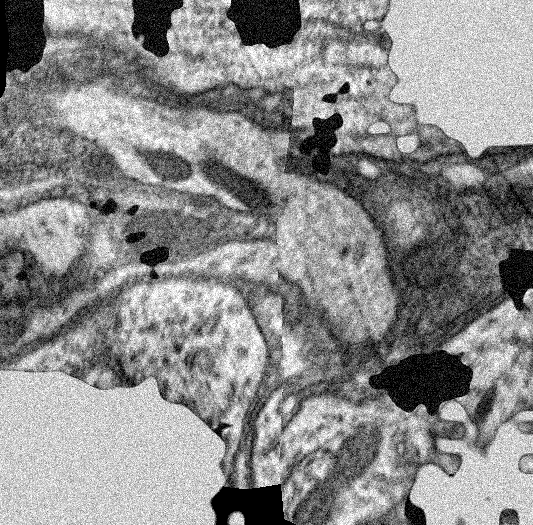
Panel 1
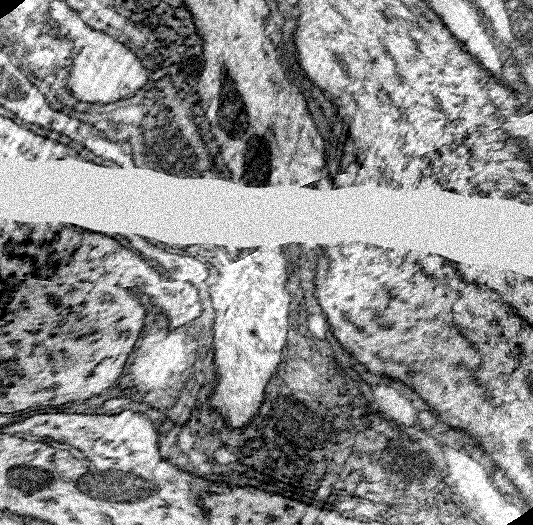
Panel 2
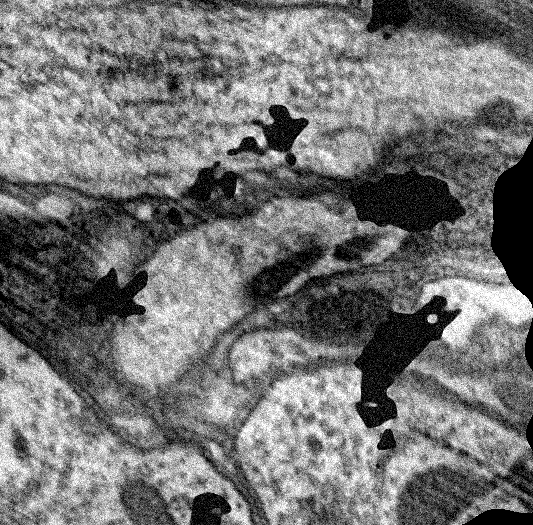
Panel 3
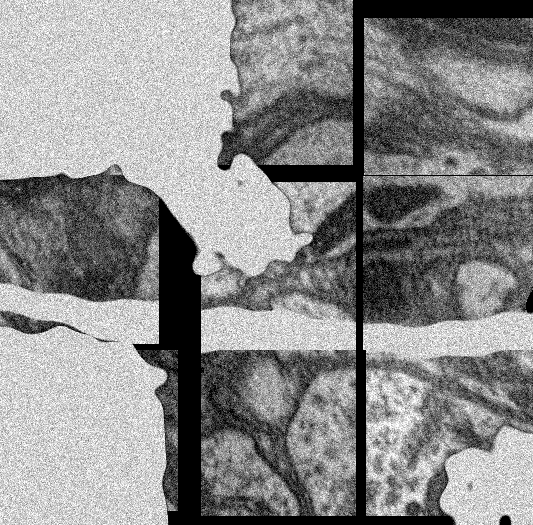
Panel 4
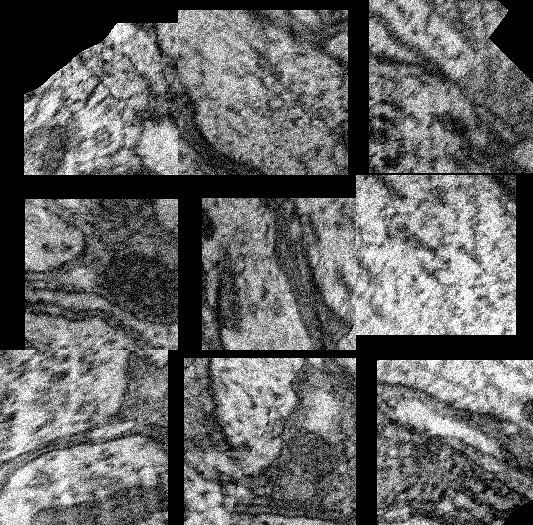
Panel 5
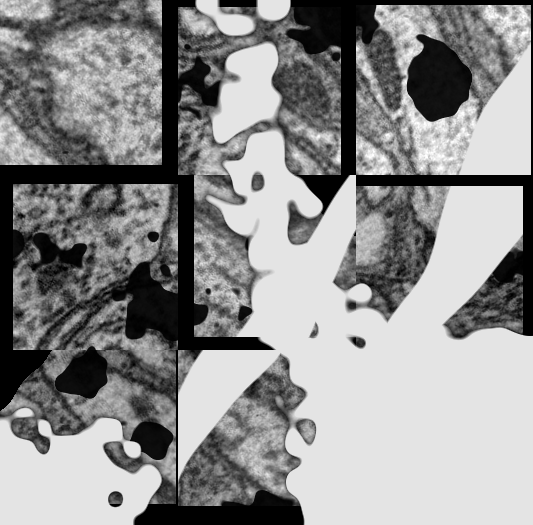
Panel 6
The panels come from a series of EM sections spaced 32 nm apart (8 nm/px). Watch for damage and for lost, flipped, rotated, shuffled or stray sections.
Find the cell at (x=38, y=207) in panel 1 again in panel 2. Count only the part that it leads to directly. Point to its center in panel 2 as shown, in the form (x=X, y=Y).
(x=105, y=70)

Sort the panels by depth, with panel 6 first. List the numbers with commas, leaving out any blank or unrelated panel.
6, 4, 2, 1, 3, 5

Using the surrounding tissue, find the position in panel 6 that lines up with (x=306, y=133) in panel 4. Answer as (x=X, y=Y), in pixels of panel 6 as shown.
(x=426, y=18)

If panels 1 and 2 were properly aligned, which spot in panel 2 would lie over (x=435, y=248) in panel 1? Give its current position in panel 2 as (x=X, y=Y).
(x=310, y=422)

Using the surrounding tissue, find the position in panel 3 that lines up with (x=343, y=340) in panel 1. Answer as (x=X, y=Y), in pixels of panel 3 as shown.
(x=164, y=382)

